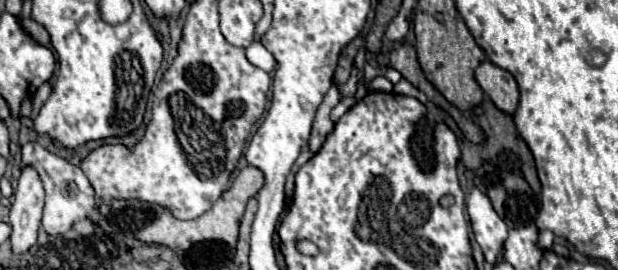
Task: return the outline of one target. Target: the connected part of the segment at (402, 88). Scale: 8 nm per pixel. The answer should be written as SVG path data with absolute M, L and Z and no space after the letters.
M404 78L394 86L394 92L396 92L396 94L404 94L404 96L412 96L412 98L416 98L416 100L424 102L424 104L428 102L426 94L424 94L424 92L420 92L418 88L414 88L414 86L412 86L408 80L404 80Z

